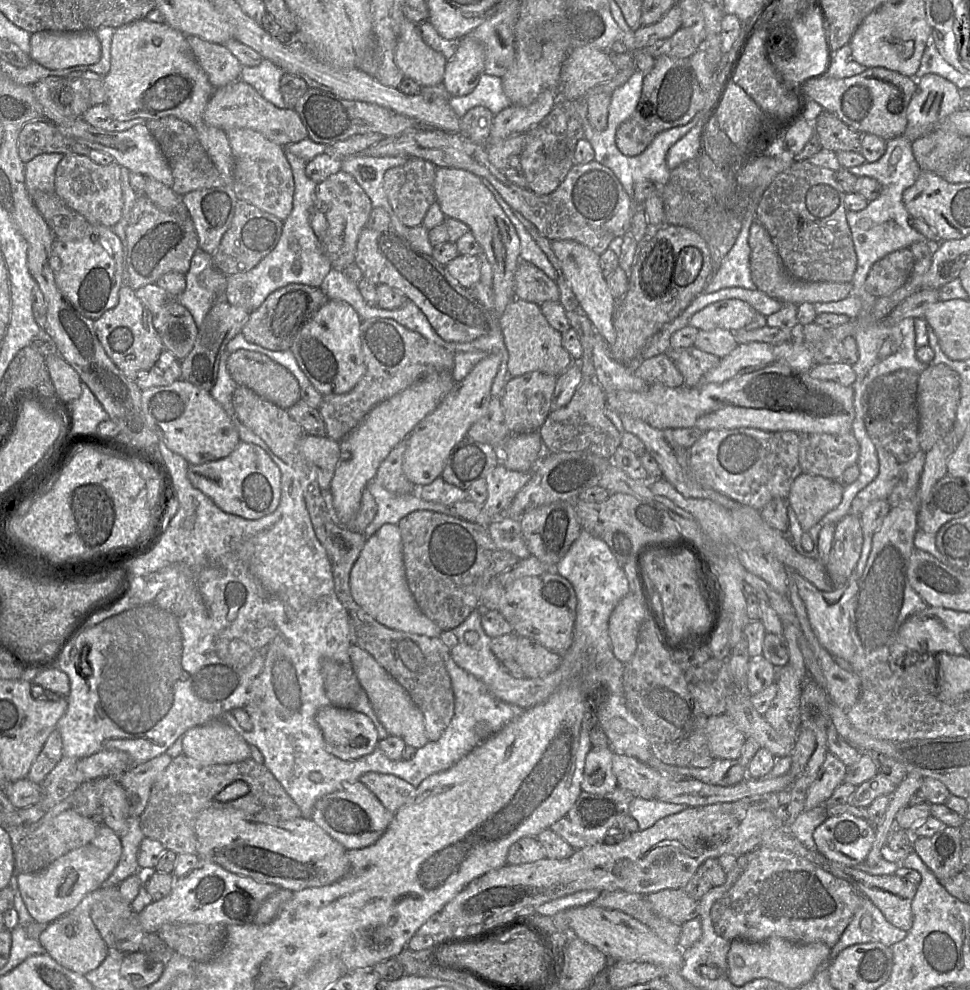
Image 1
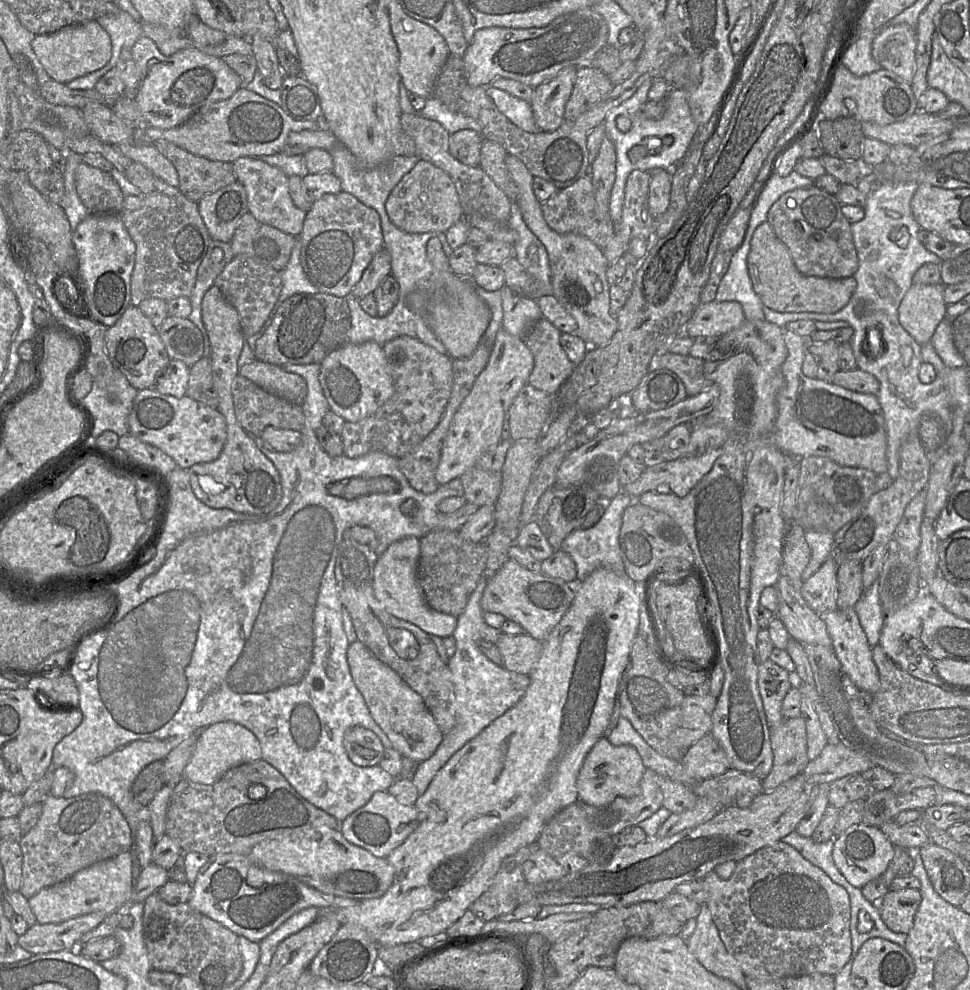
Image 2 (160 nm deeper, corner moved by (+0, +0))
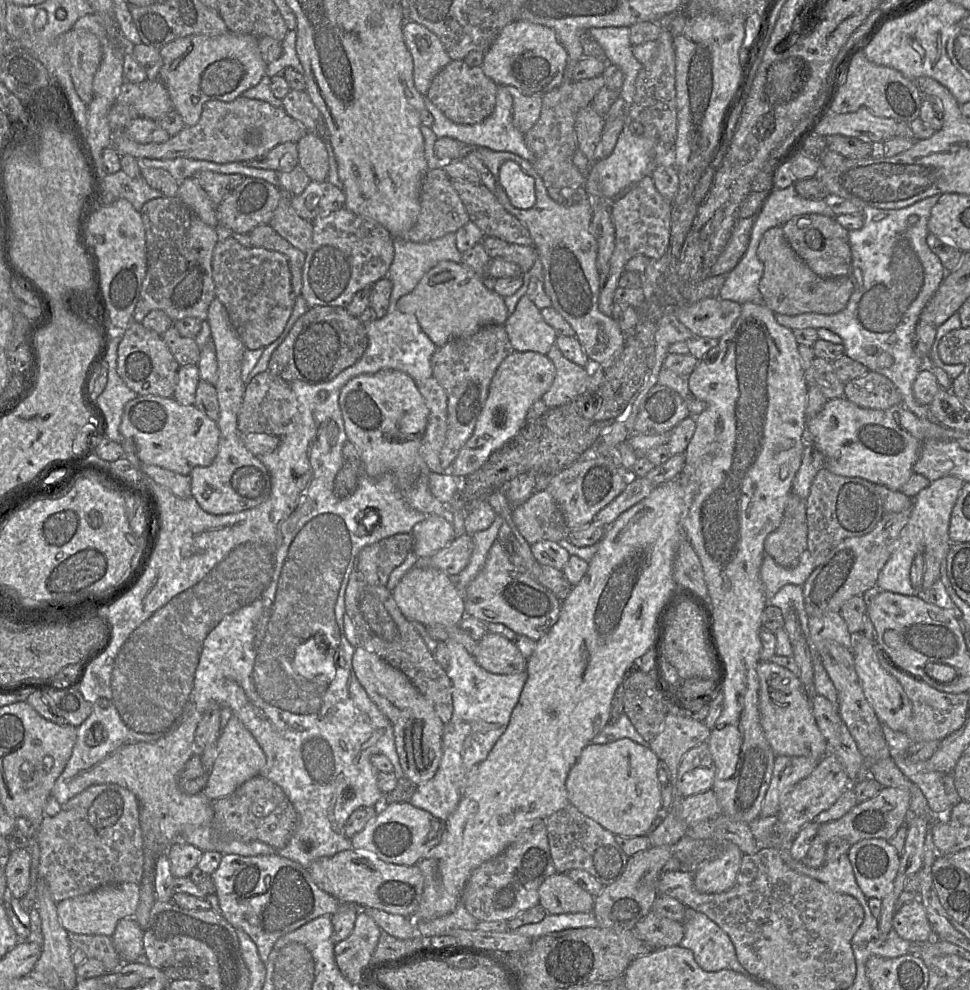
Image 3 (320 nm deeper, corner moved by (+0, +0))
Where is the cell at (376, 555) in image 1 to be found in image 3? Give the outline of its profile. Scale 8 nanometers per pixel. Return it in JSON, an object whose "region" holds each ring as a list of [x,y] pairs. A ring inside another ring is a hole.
{"region":[[[414,566],[401,578],[391,593],[401,613],[410,622],[418,622],[424,626],[458,626],[466,615],[463,599],[454,579],[438,569]]]}

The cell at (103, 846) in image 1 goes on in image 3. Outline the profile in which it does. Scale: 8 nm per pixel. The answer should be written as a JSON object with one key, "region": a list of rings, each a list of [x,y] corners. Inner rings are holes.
{"region":[[[122,883],[101,887],[91,893],[62,900],[56,903],[57,914],[61,925],[68,933],[86,935],[104,935],[111,937],[117,923],[123,918],[134,918],[140,901],[140,885],[135,883]]]}

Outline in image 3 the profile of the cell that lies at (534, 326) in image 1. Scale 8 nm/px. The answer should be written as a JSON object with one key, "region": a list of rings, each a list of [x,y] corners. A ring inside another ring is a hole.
{"region":[[[556,344],[551,347],[547,356],[555,366],[556,375],[541,400],[548,408],[555,408],[566,404],[585,391],[588,387],[590,370],[565,358]]]}

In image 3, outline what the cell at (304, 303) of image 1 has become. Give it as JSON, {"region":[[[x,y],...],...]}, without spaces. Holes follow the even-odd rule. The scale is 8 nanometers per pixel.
{"region":[[[314,306],[298,318],[285,340],[273,352],[268,370],[288,382],[328,383],[356,364],[367,347],[368,337],[360,318],[349,314],[344,307]]]}

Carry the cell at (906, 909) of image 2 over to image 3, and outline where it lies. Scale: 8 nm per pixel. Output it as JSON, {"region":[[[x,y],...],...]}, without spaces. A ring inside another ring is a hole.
{"region":[[[919,898],[896,910],[892,925],[902,939],[912,944],[926,942],[933,937],[931,924]]]}

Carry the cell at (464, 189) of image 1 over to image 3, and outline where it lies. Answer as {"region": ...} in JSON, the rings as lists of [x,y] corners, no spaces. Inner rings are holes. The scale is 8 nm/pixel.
{"region":[[[514,351],[507,356],[492,378],[487,400],[473,434],[460,450],[447,473],[466,478],[479,470],[495,451],[514,438],[527,423],[526,415],[529,408],[534,402],[541,400],[549,390],[555,375],[555,366],[547,355]]]}

